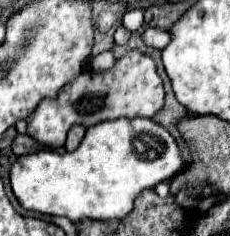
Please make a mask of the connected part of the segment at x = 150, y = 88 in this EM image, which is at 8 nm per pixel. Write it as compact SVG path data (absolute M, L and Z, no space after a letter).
M131 49L121 59L117 59L111 69L103 73L85 69L81 77L69 81L55 99L45 99L43 103L39 103L39 107L27 121L27 133L39 143L51 149L59 149L65 145L67 133L73 125L83 125L85 129L89 129L101 121L119 119L119 117L151 119L163 109L163 105L165 105L165 91L155 61L149 55Z

